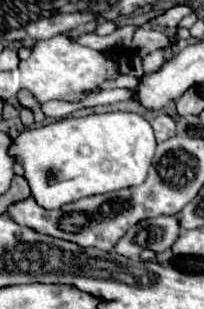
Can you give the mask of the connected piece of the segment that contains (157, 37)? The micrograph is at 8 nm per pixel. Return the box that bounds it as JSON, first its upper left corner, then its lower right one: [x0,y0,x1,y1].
[132,27,170,55]

